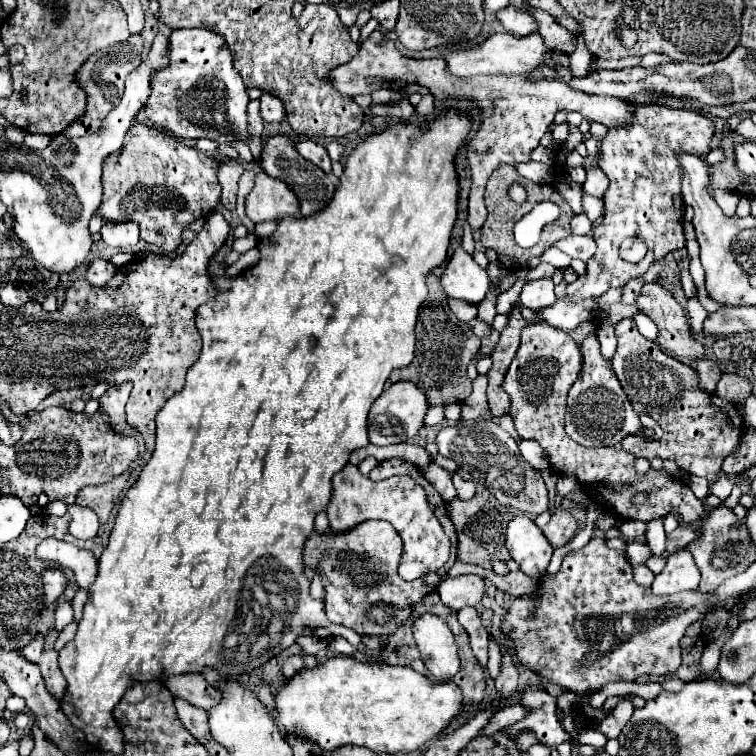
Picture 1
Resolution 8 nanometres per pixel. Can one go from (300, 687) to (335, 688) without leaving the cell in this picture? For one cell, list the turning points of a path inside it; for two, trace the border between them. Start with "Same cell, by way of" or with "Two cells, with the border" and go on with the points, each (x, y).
Same cell, by way of (307, 690)

